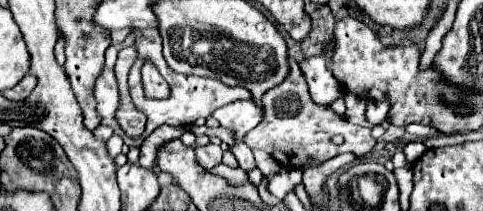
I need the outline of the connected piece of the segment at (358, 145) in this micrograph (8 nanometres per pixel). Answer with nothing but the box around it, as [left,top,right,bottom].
[245,57,377,171]

